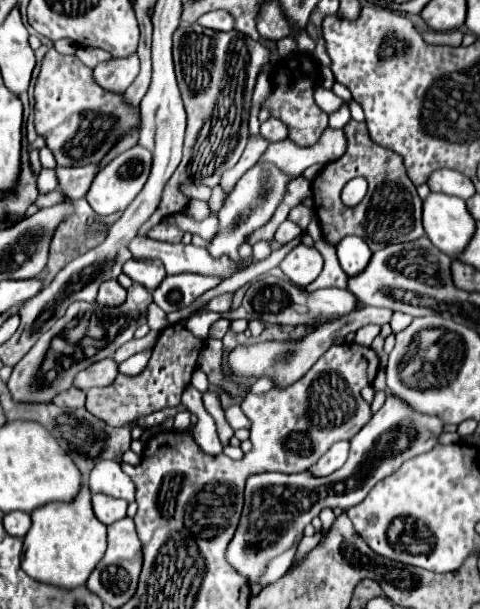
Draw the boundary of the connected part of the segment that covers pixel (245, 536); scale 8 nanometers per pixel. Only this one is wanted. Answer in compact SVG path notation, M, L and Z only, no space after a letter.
M387 395L385 405L371 417L371 421L351 439L351 453L345 465L327 477L315 477L305 473L259 473L247 479L245 507L239 527L225 551L227 563L241 573L249 583L257 581L269 561L295 545L303 537L303 529L329 507L349 509L361 503L371 487L395 473L407 459L427 453L437 443L437 435L443 431L443 423L437 417L427 417L411 411L401 399Z

